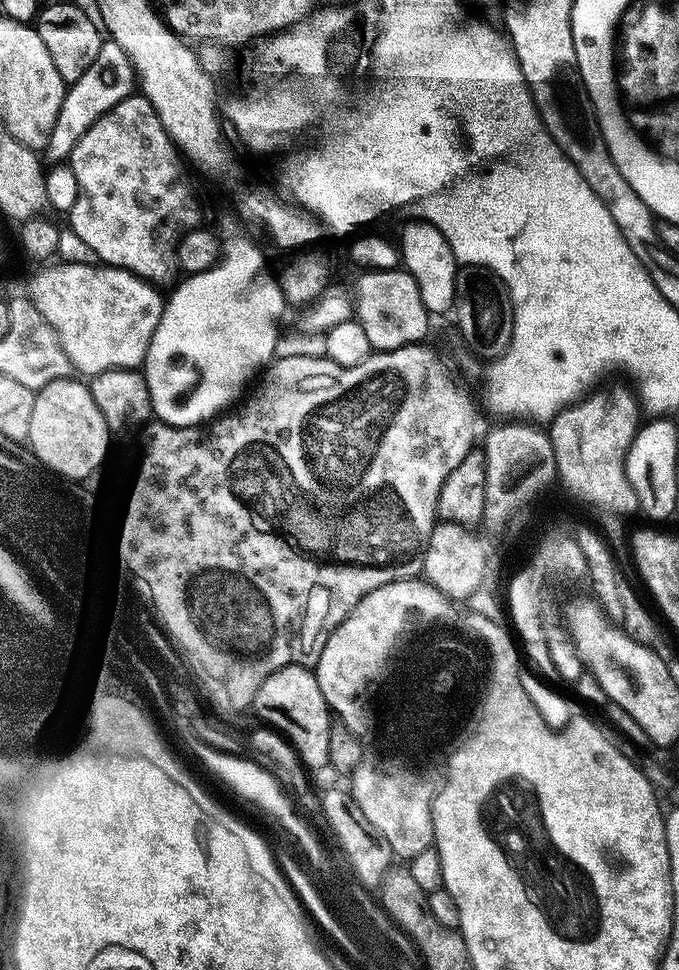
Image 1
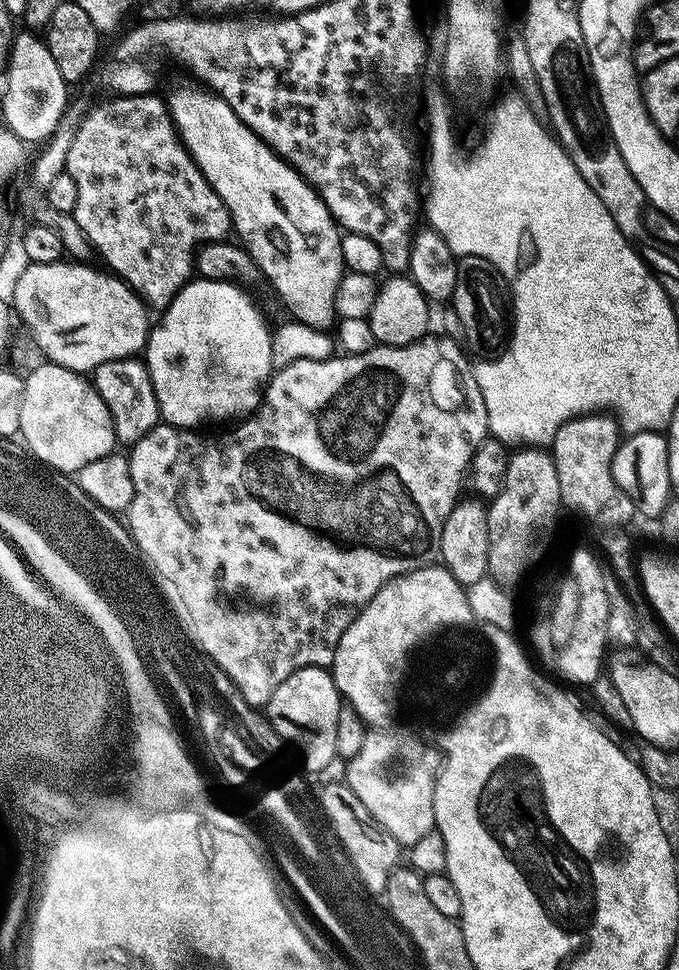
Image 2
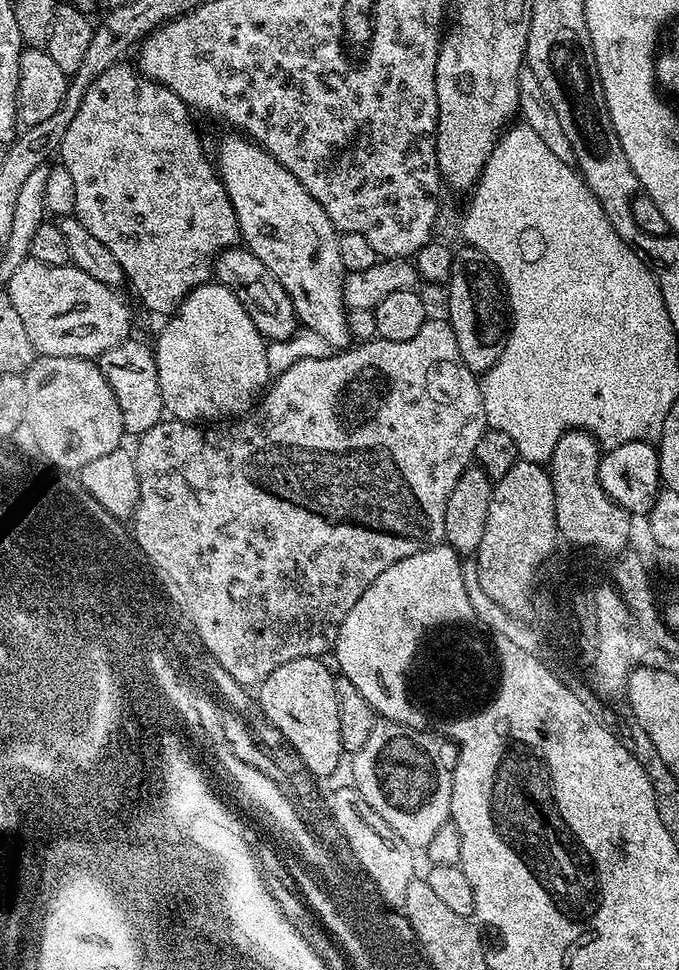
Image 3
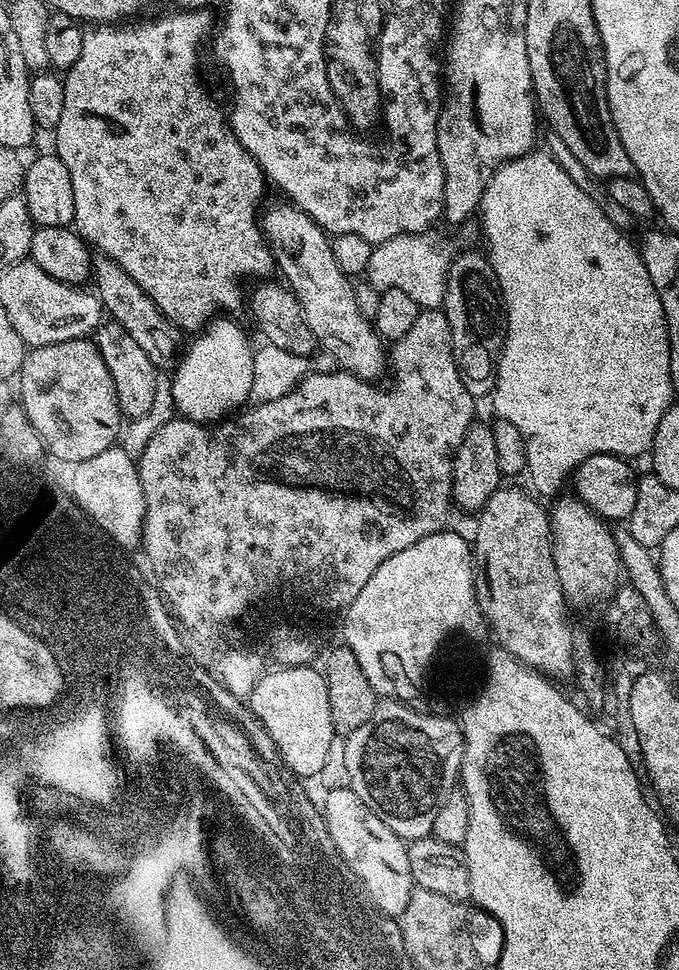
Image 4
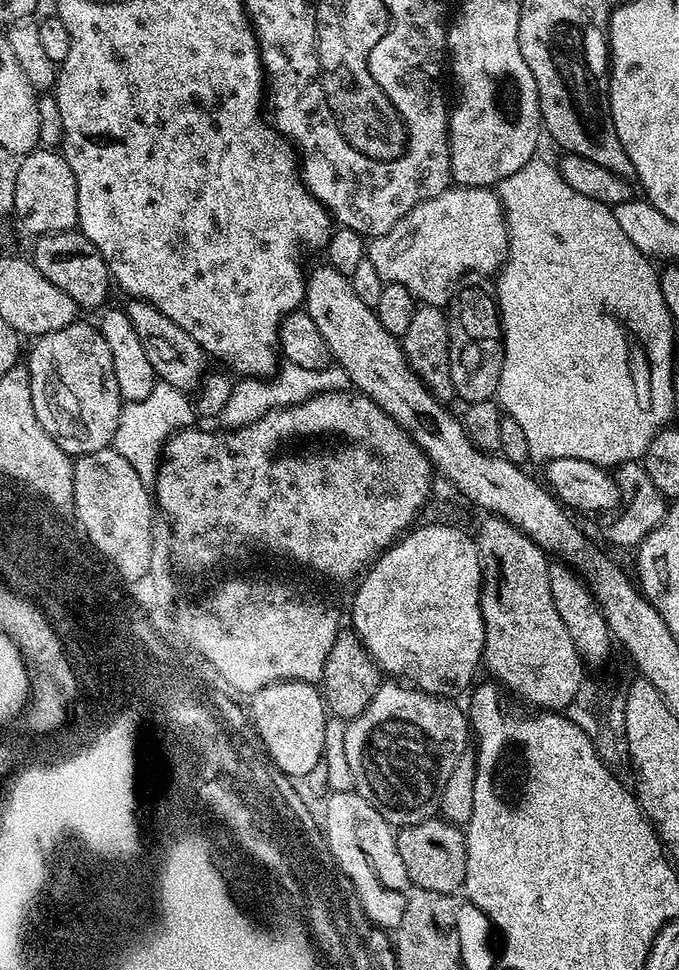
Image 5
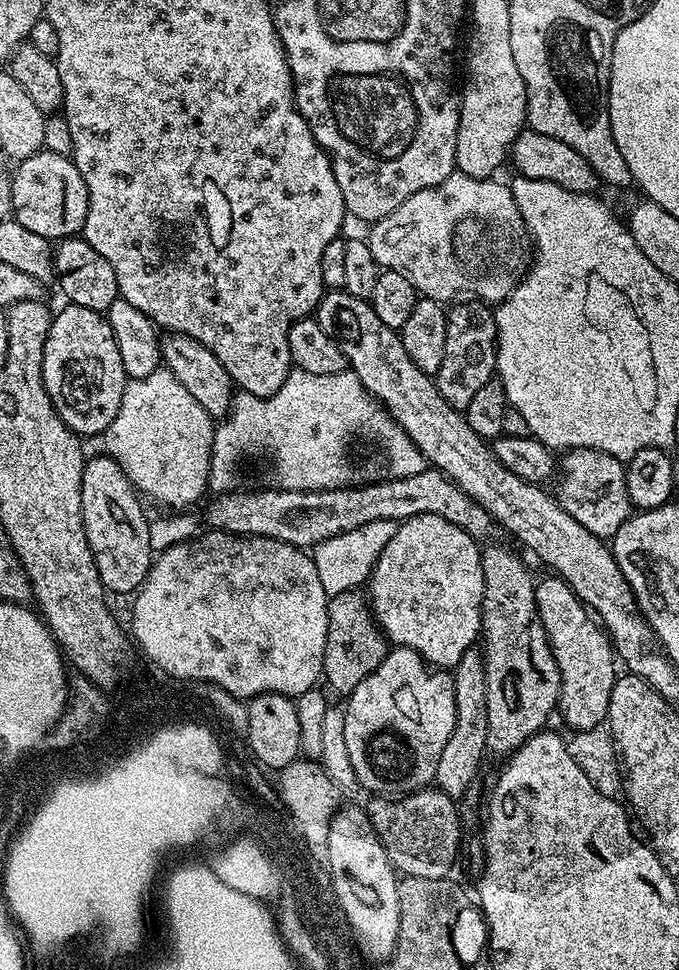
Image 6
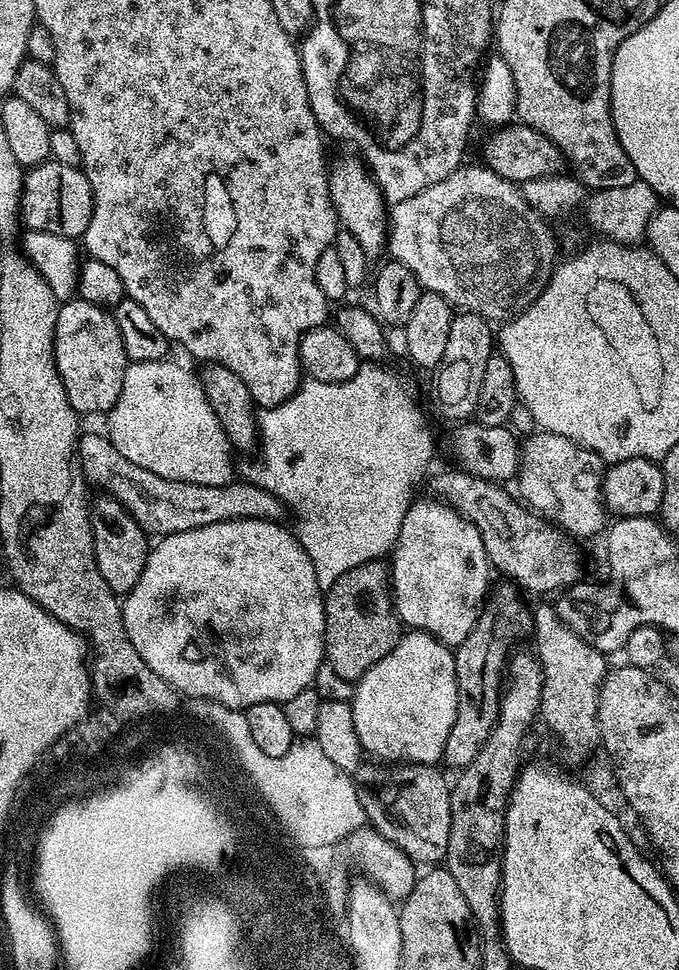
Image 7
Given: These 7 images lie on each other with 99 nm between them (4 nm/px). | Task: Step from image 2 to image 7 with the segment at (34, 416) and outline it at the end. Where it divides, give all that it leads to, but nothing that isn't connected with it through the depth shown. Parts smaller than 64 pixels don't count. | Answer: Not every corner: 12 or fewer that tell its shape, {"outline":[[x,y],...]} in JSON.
{"outline":[[58,310],[56,373],[77,414],[111,412],[130,363],[115,315]]}

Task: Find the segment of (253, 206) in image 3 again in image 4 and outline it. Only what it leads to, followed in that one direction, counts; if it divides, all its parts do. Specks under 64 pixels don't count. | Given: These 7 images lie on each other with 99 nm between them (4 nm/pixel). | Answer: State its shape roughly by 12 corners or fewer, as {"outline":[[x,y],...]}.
{"outline":[[301,208],[263,213],[275,267],[317,345],[379,381],[385,341]]}

